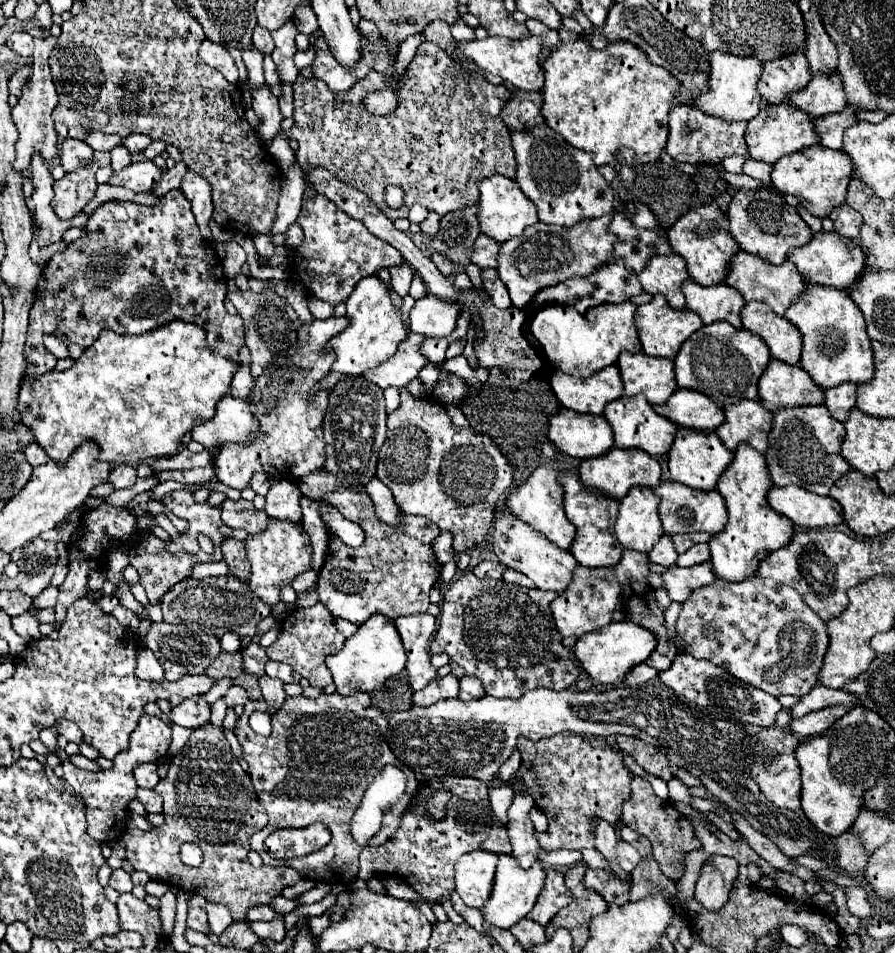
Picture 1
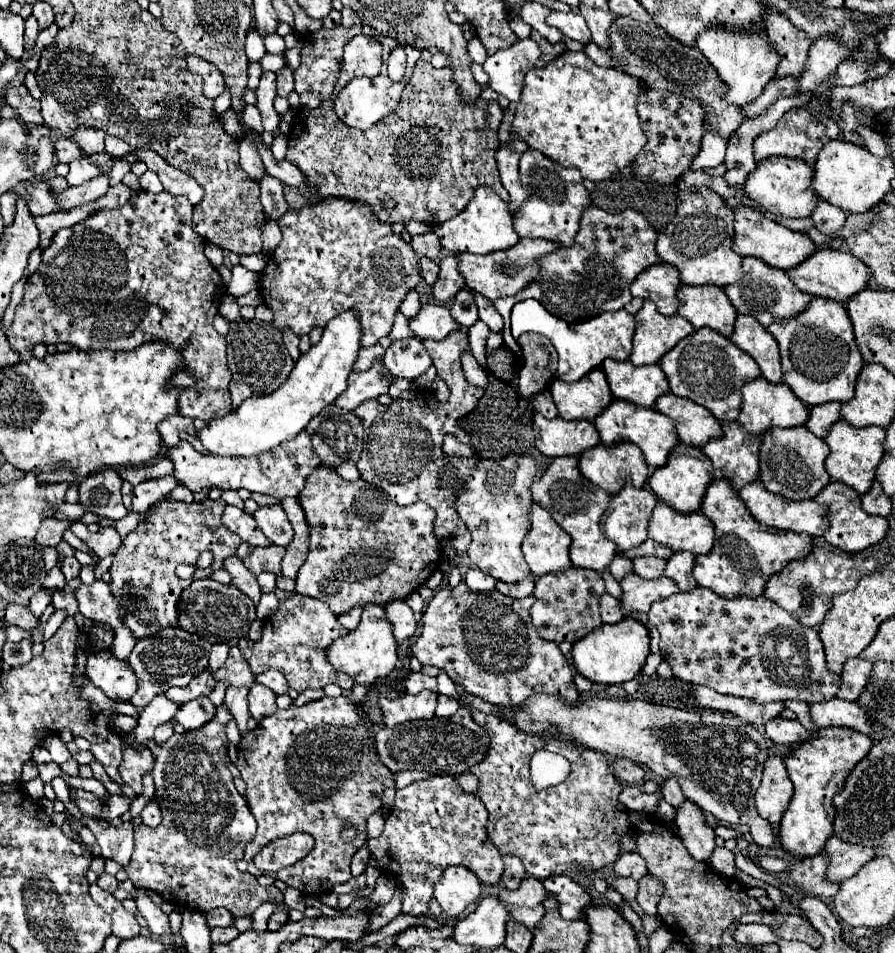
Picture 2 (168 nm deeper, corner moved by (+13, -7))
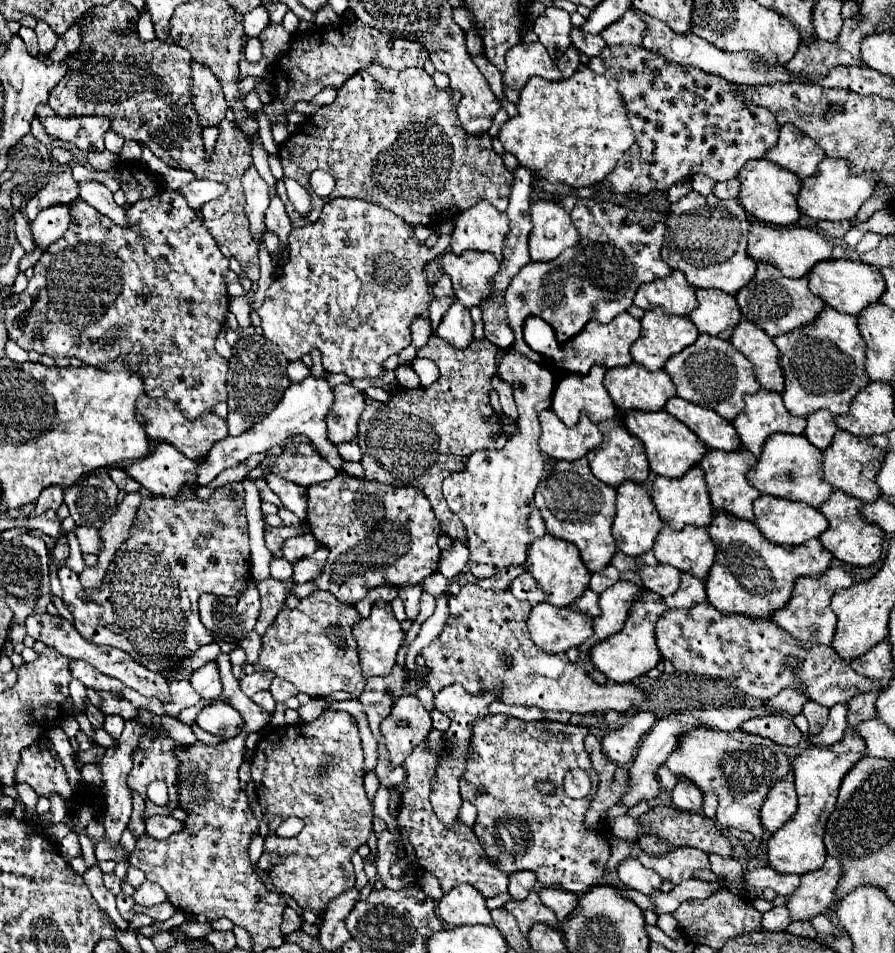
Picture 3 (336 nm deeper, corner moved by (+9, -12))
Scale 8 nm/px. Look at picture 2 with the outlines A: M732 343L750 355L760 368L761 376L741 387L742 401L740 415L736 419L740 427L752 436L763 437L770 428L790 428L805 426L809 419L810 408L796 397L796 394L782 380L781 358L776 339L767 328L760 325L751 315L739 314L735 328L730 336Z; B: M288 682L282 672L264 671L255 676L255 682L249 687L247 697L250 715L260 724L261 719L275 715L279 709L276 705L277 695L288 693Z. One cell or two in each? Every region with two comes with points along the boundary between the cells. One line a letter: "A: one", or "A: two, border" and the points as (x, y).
A: two, border (761, 376), (774, 384), (783, 382)
B: two, border (255, 682), (263, 684), (276, 696)

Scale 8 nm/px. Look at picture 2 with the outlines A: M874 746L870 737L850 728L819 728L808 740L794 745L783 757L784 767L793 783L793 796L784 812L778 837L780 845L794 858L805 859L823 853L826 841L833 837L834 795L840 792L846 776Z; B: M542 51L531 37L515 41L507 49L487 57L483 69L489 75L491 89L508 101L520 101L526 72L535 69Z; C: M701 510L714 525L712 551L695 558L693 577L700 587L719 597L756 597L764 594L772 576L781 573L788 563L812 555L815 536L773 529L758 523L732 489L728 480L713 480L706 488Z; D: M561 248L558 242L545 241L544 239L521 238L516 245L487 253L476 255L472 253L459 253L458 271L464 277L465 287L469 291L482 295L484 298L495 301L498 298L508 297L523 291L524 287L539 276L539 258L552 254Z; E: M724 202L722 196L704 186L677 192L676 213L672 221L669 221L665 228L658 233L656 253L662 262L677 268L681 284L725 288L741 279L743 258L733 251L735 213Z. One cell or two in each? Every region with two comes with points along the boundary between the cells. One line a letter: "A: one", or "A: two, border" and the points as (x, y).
A: one
B: one
C: one
D: one
E: one

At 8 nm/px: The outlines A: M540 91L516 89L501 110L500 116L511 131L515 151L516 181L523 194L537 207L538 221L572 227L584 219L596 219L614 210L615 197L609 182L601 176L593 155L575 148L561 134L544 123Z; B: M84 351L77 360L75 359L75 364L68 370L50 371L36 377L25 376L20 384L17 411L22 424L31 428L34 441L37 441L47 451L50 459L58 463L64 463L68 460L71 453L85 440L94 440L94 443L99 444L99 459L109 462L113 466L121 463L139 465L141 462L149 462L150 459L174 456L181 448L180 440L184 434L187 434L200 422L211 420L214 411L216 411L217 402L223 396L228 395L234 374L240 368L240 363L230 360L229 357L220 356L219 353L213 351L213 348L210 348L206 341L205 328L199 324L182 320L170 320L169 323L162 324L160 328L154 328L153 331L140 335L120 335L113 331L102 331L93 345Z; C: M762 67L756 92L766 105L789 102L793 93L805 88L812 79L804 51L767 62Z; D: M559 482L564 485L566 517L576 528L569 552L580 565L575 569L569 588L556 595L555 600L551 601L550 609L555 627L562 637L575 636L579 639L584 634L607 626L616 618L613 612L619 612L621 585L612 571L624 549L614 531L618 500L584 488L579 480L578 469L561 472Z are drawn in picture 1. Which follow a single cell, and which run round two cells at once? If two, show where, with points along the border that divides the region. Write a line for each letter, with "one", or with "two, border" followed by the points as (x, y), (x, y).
A: two, border (543, 123), (527, 128), (511, 131)
B: one
C: one
D: two, border (579, 565), (608, 567), (611, 569)

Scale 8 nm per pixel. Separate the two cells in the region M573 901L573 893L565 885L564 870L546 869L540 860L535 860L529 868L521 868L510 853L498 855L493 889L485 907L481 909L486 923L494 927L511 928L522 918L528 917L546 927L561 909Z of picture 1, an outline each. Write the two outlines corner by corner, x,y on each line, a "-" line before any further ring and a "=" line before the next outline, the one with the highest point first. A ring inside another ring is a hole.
510,853
498,855
493,889
490,898
486,900
485,907
481,909
486,923
491,923
494,927
508,929
522,918
528,917
529,911
534,908
536,900
541,894
541,889
545,886
545,879
546,867
540,860
535,860
529,868
521,868
517,859
514,859
=
559,868
546,869
545,886
536,900
528,918
546,927
561,909
573,901
573,893
565,885
564,870

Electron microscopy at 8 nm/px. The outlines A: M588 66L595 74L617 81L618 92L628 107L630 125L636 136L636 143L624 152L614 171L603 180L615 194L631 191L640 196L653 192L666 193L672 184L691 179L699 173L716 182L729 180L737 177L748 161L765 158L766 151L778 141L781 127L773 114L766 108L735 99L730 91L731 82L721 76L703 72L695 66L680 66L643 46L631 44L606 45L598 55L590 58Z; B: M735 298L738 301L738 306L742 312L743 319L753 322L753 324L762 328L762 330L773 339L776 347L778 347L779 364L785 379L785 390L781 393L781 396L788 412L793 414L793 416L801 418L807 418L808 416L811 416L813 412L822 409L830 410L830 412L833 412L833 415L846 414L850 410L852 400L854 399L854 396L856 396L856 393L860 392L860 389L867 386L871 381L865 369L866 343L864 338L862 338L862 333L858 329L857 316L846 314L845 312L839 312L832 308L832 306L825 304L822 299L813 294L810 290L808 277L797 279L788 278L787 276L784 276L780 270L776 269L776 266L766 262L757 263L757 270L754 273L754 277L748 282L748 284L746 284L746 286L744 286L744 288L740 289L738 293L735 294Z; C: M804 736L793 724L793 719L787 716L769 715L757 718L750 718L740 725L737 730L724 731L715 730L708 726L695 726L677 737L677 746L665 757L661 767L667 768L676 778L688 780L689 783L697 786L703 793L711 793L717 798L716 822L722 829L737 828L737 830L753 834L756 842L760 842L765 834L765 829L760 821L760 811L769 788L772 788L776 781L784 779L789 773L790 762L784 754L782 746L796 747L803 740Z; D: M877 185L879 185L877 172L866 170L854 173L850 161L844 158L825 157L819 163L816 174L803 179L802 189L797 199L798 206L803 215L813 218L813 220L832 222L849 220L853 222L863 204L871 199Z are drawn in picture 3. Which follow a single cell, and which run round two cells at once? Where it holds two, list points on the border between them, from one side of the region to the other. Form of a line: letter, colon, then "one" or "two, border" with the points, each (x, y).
A: one
B: two, border (825, 304), (813, 319), (804, 325), (781, 333), (773, 339)
C: two, border (739, 729), (768, 737), (781, 747)
D: one

